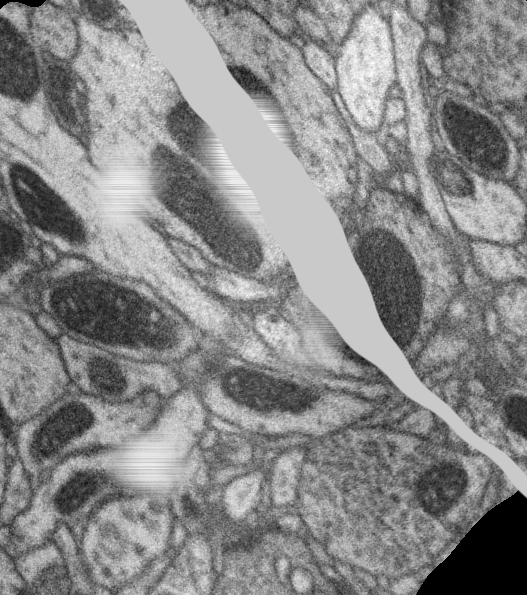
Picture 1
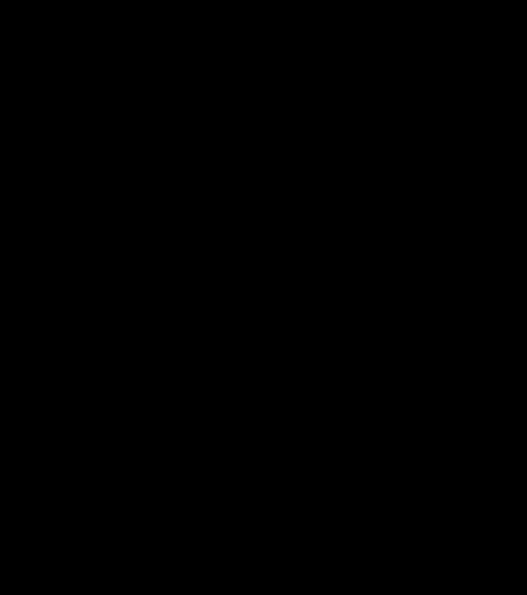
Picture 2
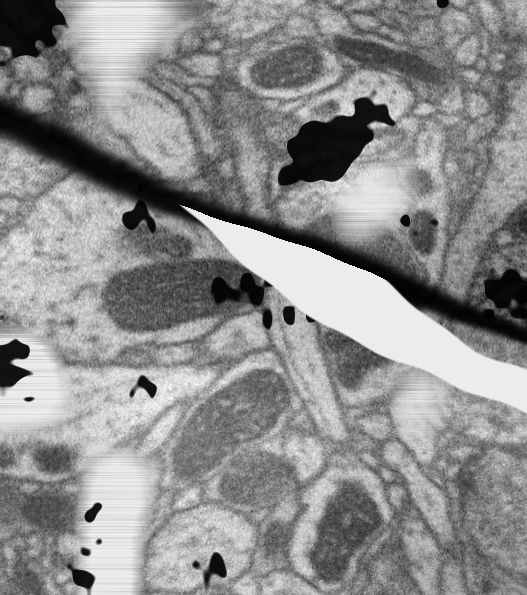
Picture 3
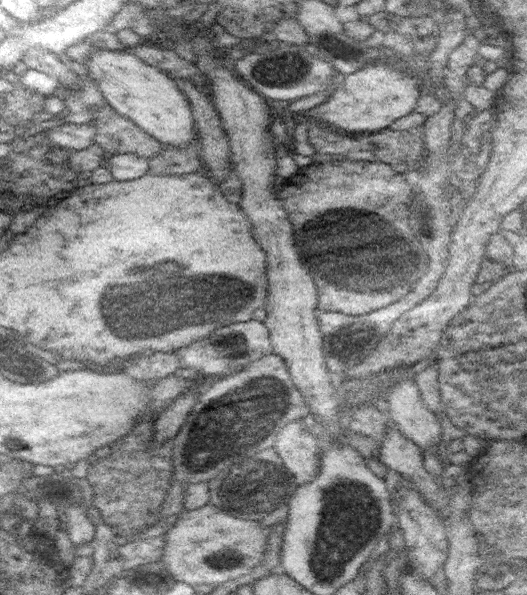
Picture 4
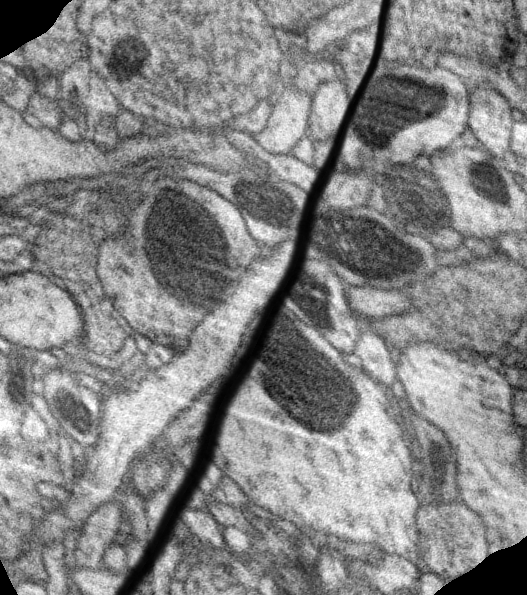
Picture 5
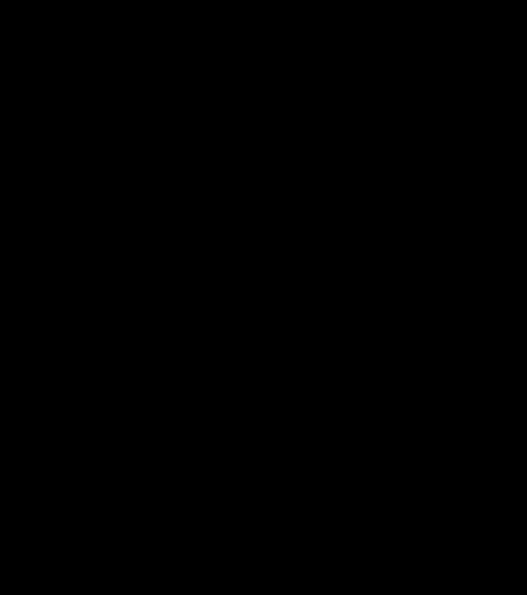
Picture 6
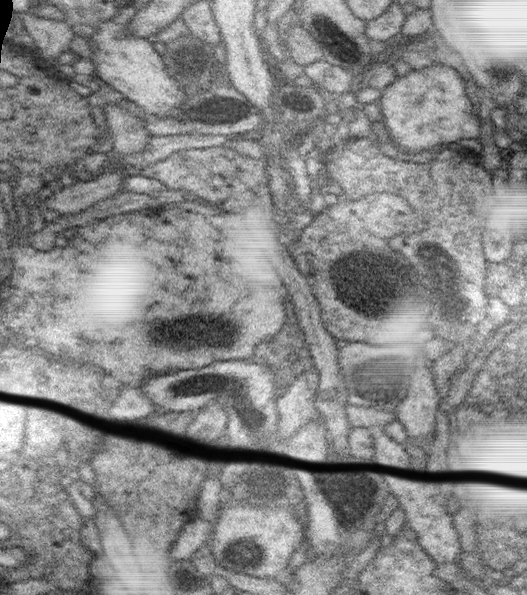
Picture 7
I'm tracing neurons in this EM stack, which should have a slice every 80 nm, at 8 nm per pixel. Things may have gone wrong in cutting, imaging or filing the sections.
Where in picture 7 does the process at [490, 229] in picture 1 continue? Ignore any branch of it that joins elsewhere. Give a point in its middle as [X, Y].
[428, 108]

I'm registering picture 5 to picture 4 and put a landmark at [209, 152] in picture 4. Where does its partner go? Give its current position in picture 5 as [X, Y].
[193, 431]

